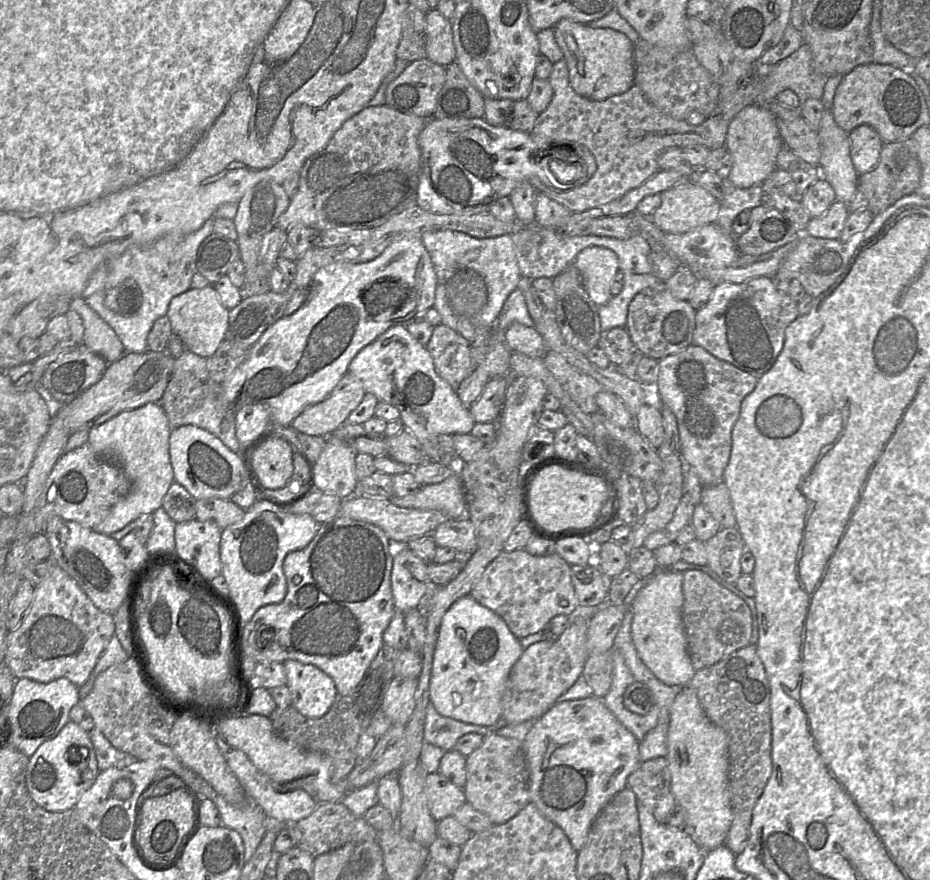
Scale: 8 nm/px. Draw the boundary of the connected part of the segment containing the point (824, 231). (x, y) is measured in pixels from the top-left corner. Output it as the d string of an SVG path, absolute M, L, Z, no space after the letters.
M836 200L819 218L811 218L805 234L825 239L839 239L849 215L847 204Z

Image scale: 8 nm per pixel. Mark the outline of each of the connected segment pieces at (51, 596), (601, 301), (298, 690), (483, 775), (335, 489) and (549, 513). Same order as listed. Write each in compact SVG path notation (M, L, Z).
M51 557L48 562L48 576L34 588L32 603L20 626L6 635L4 664L16 680L26 678L39 683L49 683L58 678L66 678L77 687L81 687L88 680L99 657L114 636L113 615L100 611L76 581Z
M590 246L581 250L574 263L589 297L597 305L605 305L612 297L611 283L619 271L616 254L604 247Z
M287 660L283 665L292 706L308 718L324 716L337 694L333 679L312 664Z
M497 733L485 735L482 744L466 757L466 769L466 801L486 814L492 824L508 821L530 801L528 764L519 740Z
M327 436L326 444L314 463L316 490L347 499L357 493L356 451L343 441Z
M551 463L535 473L529 485L530 507L533 517L549 530L585 527L593 523L606 498L603 481L596 476L569 471Z

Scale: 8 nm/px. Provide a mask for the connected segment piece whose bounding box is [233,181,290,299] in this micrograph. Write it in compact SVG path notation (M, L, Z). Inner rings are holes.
M262 181L247 191L238 203L236 216L233 220L237 230L237 244L239 247L239 258L245 268L244 296L260 295L270 289L270 278L268 278L268 267L260 262L260 248L264 236L273 230L279 217L287 210L290 198L287 196L282 185L273 181Z

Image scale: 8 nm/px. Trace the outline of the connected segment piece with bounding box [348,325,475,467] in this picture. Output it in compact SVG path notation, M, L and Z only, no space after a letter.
M406 326L390 327L362 348L350 362L348 373L360 379L366 393L375 395L379 401L393 405L399 410L404 428L416 437L431 461L446 467L458 467L458 463L465 463L457 457L456 453L444 452L438 445L437 437L441 434L469 434L475 424L469 407L461 402L450 384L436 373L431 354L425 346L410 335Z

